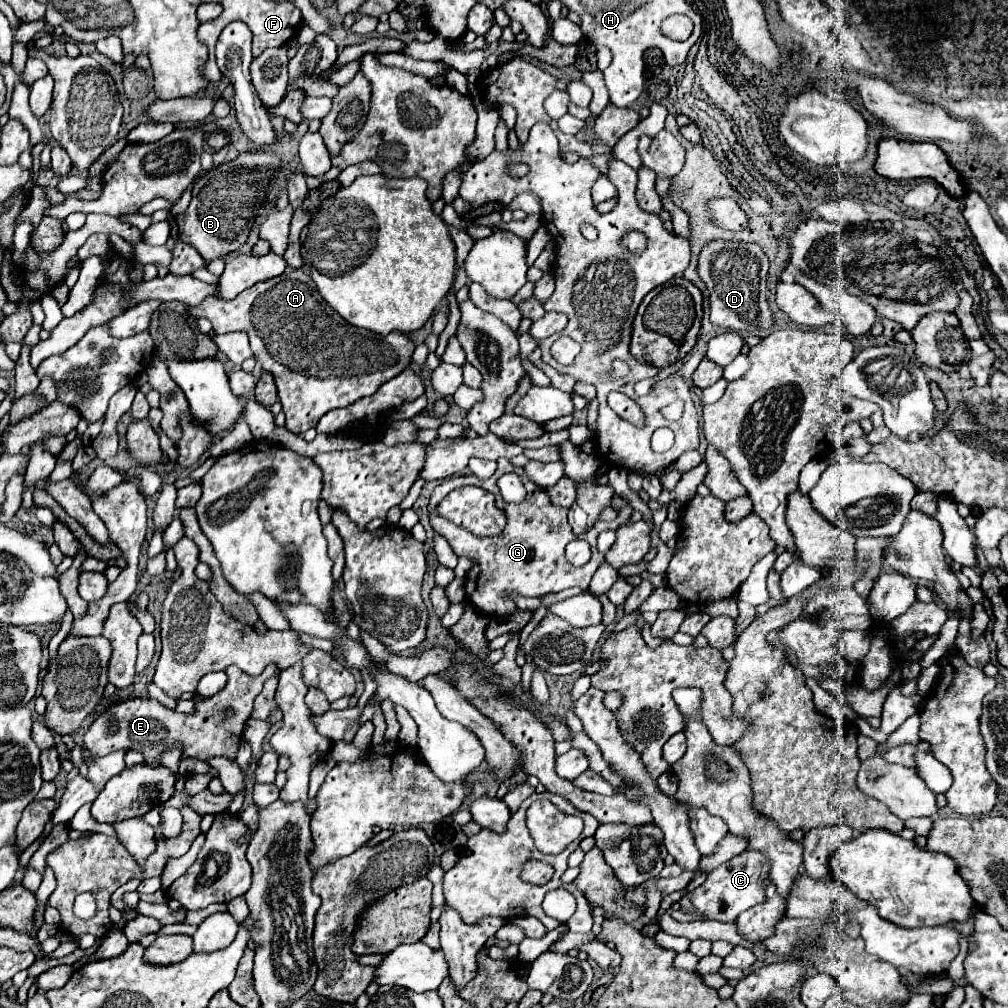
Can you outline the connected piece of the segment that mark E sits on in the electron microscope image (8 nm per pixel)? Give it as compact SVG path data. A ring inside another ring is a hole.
M271 664L257 678L249 678L249 674L243 674L239 666L229 666L225 670L229 678L227 686L211 698L195 696L195 712L189 716L173 712L151 698L129 698L115 702L93 720L83 738L83 746L95 756L107 756L115 750L141 750L145 754L145 764L155 766L159 766L157 756L175 742L183 744L183 756L193 756L199 760L207 760L209 756L235 758L245 722L253 710L253 700L261 692L263 682L271 678L275 670L277 666ZM223 710L233 710L233 714L225 716Z

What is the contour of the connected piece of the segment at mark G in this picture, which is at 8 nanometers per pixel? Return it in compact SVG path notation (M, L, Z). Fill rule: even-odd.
M505 458L499 460L497 472L491 478L487 478L487 480L479 480L473 474L469 474L469 476L451 476L451 478L443 480L433 490L433 494L429 498L427 510L429 510L429 520L431 520L433 530L437 534L441 534L451 544L451 548L455 550L457 556L467 556L473 562L471 570L465 576L467 598L484 614L502 618L511 616L515 612L515 604L505 596L505 592L517 592L521 596L535 596L535 598L539 598L539 596L545 596L545 594L551 594L551 592L561 592L561 590L573 588L573 586L587 588L589 582L591 582L591 576L595 574L595 570L599 568L599 564L605 560L603 554L595 546L597 534L603 532L603 530L627 524L629 518L631 518L631 512L633 512L633 508L621 508L617 512L617 518L613 522L601 522L601 520L597 520L591 530L587 530L581 536L575 536L573 530L571 530L571 526L569 526L569 522L567 522L567 508L553 506L549 502L547 492L543 488L539 488L537 484L533 484L525 476L523 468L511 466L509 460L505 460ZM509 472L517 474L521 478L525 490L527 490L525 500L519 502L519 504L507 504L501 498L501 492L497 488L497 478L501 478L503 474L509 474ZM461 486L479 486L479 488L483 488L483 490L487 490L487 492L491 492L495 496L495 504L507 516L507 524L505 524L505 528L503 528L501 534L497 534L497 536L469 534L469 530L463 530L461 526L455 526L453 522L449 522L447 518L441 518L435 512L437 504L451 490L461 488ZM577 538L579 540L587 540L589 546L591 546L591 560L585 566L581 566L581 568L575 568L565 558L565 546L571 540L577 540Z

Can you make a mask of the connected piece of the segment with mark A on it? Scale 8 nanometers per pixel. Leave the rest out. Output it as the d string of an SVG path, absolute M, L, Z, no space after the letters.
M287 268L281 276L271 278L267 282L259 282L247 290L243 290L235 300L225 302L221 298L205 298L203 306L187 306L191 316L207 318L213 324L215 334L227 332L247 332L251 340L251 348L263 370L271 372L277 384L279 400L283 404L283 412L287 416L287 430L295 434L303 434L309 428L315 428L319 418L333 410L345 408L363 396L375 394L381 382L387 382L399 376L409 364L415 350L415 344L401 332L391 332L387 336L379 336L375 332L367 332L363 328L355 328L345 322L317 292L315 282L303 268Z

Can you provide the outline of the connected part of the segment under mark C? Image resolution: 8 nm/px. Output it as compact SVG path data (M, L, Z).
M745 850L743 854L711 870L707 874L707 880L697 890L693 890L691 902L695 906L695 912L705 916L707 920L735 922L741 912L765 902L765 880L767 878L769 878L767 858L763 858L763 854L755 854L755 850Z

